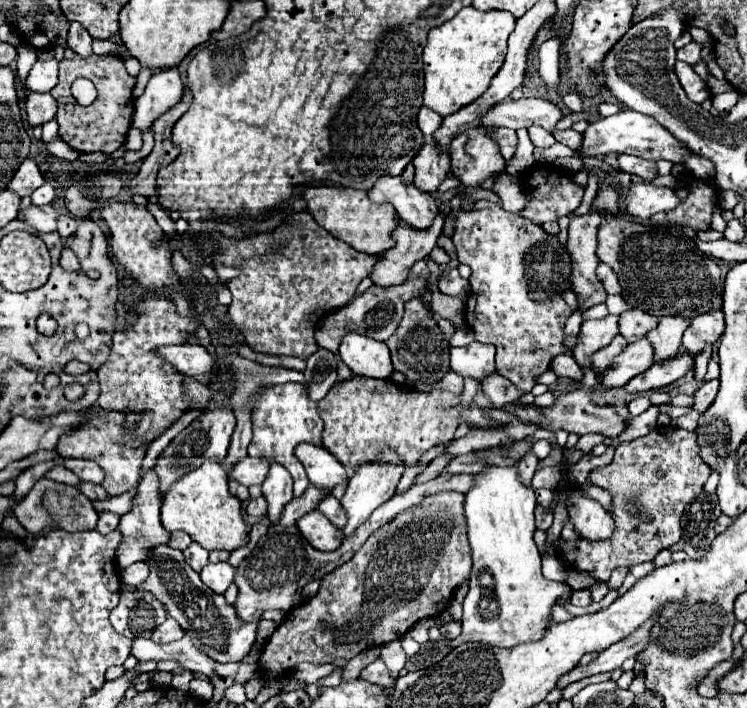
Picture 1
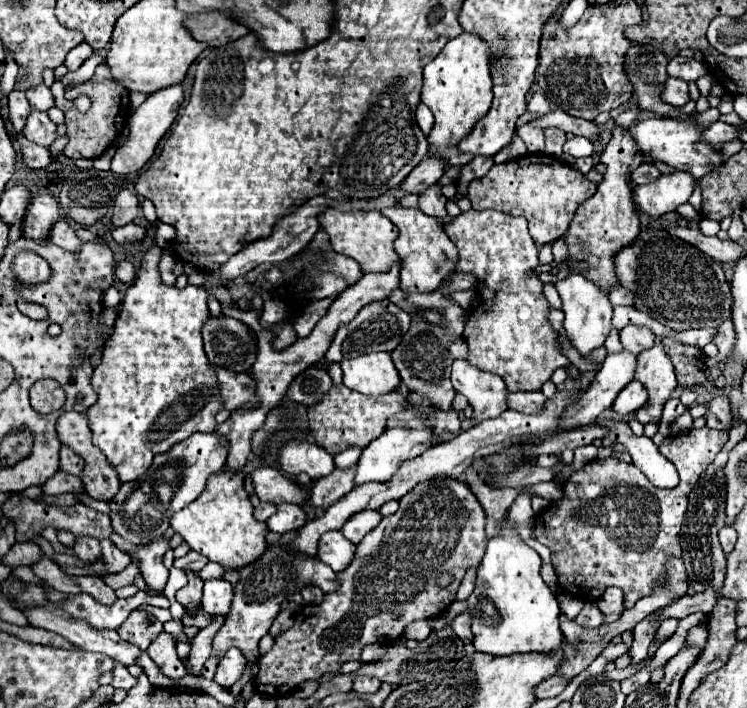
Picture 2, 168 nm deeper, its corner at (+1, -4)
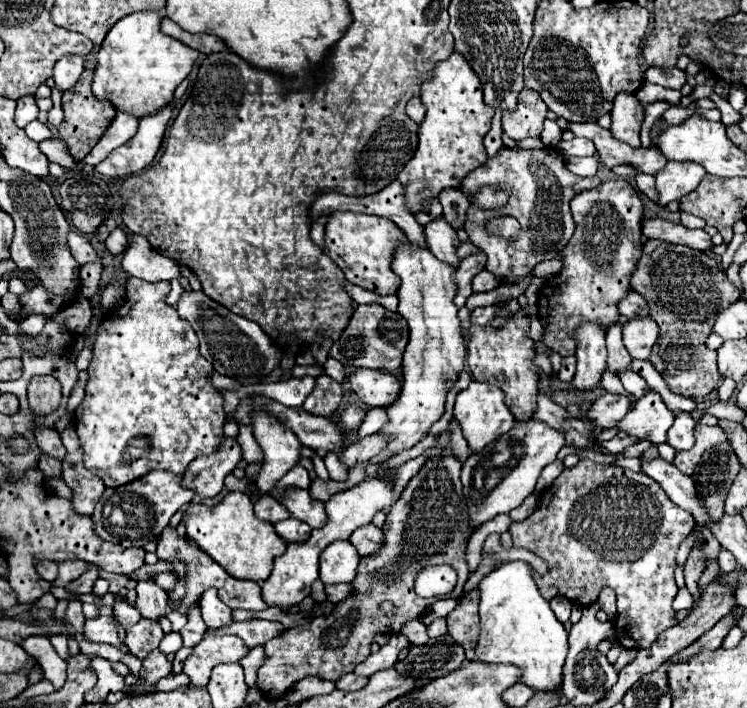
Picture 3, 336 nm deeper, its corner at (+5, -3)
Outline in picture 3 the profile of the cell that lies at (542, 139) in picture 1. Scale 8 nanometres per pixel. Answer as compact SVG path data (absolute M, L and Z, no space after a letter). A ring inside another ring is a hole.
M523 89L517 97L517 109L513 109L513 113L503 113L503 131L515 141L525 137L539 137L545 117L547 105L539 93L533 89Z

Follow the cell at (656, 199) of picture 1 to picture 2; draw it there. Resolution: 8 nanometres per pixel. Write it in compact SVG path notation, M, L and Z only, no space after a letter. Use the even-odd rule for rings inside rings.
M673 172L667 176L661 176L659 180L635 186L635 204L641 212L657 218L661 214L673 212L679 204L687 202L693 192L693 176L687 172Z

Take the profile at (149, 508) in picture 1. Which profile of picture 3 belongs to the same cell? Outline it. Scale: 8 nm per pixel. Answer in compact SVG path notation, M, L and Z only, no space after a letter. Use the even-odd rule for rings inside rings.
M151 579L149 581L139 581L137 587L135 587L135 591L137 591L135 609L141 613L143 619L159 621L161 617L167 615L167 611L169 611L167 591L163 591Z

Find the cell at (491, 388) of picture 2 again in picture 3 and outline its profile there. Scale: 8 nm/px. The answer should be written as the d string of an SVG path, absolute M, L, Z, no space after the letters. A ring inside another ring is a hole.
M471 381L471 385L457 395L453 413L465 433L469 453L481 453L481 449L485 449L485 445L493 443L501 433L507 433L515 425L511 411L503 403L503 391L495 385L479 383L479 381Z

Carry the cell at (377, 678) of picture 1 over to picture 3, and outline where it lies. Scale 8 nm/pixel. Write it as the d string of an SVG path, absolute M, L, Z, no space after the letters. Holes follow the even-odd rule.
M355 673L341 675L339 681L335 683L335 687L341 691L357 691L357 689L363 689L365 685L367 685L367 677L359 677Z

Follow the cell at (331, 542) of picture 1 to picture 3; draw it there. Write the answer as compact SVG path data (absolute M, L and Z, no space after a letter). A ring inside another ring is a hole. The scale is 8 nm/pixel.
M333 541L321 555L319 561L319 579L325 585L351 583L357 575L357 565L361 555L349 541Z

